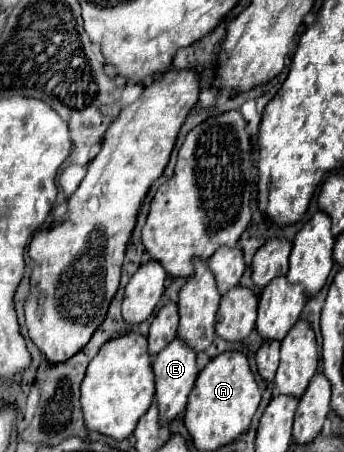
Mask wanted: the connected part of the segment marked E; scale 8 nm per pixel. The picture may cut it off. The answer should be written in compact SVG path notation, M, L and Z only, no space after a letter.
M174 339L162 353L156 355L154 359L154 381L156 381L156 405L158 405L158 415L162 425L170 425L174 419L178 419L184 409L186 409L186 399L194 387L194 381L198 377L198 365L196 365L196 353L184 345L180 339Z

